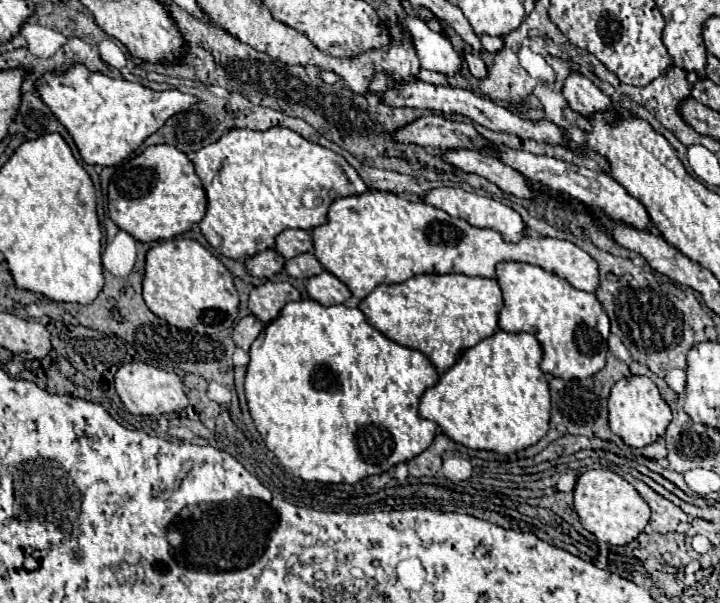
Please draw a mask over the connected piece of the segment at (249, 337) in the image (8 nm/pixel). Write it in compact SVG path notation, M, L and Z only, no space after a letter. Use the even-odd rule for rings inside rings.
M248 315L248 317L244 317L244 319L240 319L240 323L234 327L234 331L232 331L232 339L234 339L234 343L238 345L238 347L242 347L244 351L248 351L250 349L250 345L252 345L252 341L258 337L258 333L262 331L262 323L254 317L254 315Z

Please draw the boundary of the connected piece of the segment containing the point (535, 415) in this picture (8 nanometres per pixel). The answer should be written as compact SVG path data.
M496 331L494 335L466 349L458 357L458 361L446 373L440 375L438 383L422 393L420 415L424 419L434 421L452 441L462 443L470 449L488 449L504 455L518 453L538 443L548 431L550 391L544 373L540 371L540 361L542 361L542 349L534 335Z

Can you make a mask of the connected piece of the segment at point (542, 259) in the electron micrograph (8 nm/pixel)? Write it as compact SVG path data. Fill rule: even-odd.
M374 191L336 199L328 209L328 221L310 229L314 257L336 275L356 299L364 299L380 283L402 283L420 273L464 273L478 277L496 277L494 265L500 261L522 261L538 265L566 279L572 287L594 293L598 289L596 261L570 241L522 237L518 243L506 243L492 229L478 229L464 219L452 217L424 201L408 201L394 193Z

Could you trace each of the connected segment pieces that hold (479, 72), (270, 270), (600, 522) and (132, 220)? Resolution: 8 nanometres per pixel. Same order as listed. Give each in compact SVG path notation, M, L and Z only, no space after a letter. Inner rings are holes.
M464 55L464 59L466 59L468 69L470 69L470 73L472 73L474 79L484 79L488 75L486 65L484 65L482 59L474 59L474 55Z
M266 249L266 251L260 251L254 257L246 259L244 267L246 267L246 271L252 277L258 277L258 279L266 277L266 279L270 279L270 277L274 277L276 273L282 271L284 261L286 259L282 255L278 255L274 249Z
M610 469L586 471L578 477L574 487L574 511L586 531L594 533L598 541L612 545L628 545L644 531L650 521L650 509L646 501L636 493L636 489Z
M152 145L146 147L140 155L122 161L108 185L108 215L110 219L136 241L162 241L186 233L192 225L200 223L206 213L206 193L202 181L198 179L192 161L172 145Z

